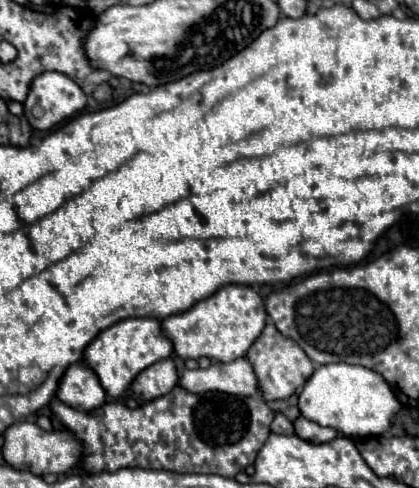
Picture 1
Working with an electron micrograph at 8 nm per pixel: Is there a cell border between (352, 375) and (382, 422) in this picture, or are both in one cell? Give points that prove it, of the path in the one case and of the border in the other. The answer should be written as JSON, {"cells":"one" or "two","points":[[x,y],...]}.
{"cells":"one","points":[[370,393]]}

